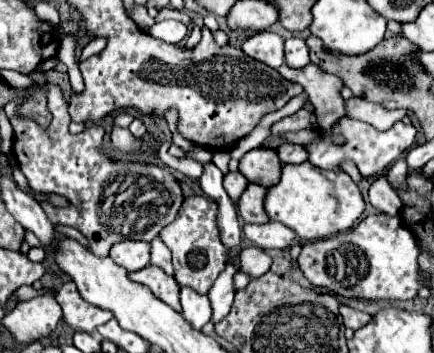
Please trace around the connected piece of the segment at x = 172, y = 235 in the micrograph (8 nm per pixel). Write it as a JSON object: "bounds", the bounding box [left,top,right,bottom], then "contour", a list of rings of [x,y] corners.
{"bounds":[158,195,230,295],"contour":[[[190,195],[182,201],[176,219],[168,227],[164,227],[158,235],[172,251],[174,279],[178,281],[178,285],[190,287],[200,295],[208,295],[212,283],[230,261],[230,253],[220,241],[216,215],[218,215],[218,205],[212,199],[208,199],[206,195]]]}

